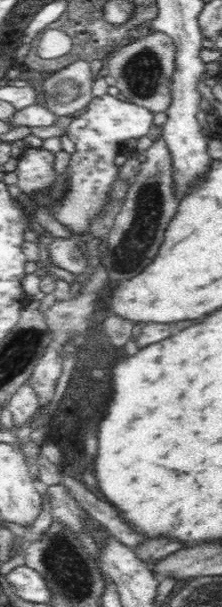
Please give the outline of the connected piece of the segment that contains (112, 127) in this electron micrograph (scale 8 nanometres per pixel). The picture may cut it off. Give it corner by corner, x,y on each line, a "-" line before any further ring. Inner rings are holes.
108,93
93,98
88,104
88,110
69,124
66,131
75,143
77,152
71,157
66,171
69,180
67,195
53,208
55,218
61,224
77,234
85,234
88,218
98,211
114,172
118,169
113,165
113,160
118,155
123,140
148,135
154,121
155,115
151,109
133,104
129,100
121,101

